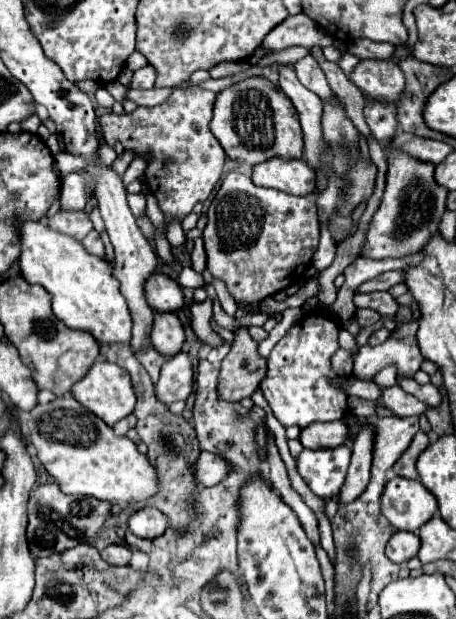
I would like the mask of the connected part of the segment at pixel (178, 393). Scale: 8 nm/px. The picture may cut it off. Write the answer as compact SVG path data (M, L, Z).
M181 350L175 358L169 358L161 368L161 378L155 384L155 398L161 404L187 400L193 390L193 368L187 350Z

